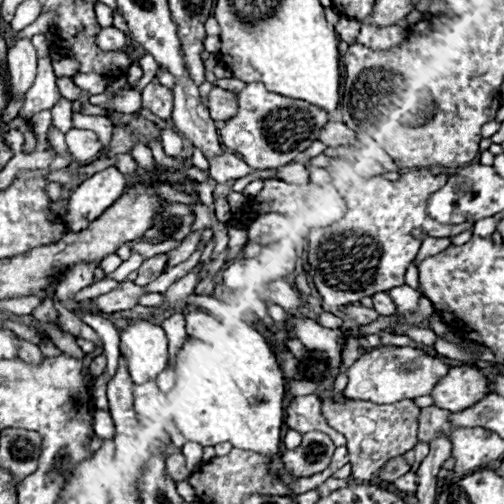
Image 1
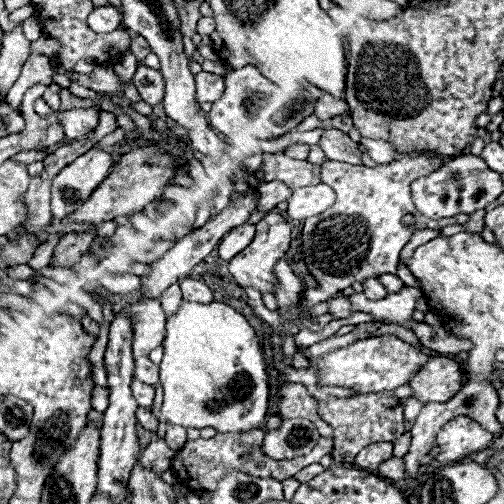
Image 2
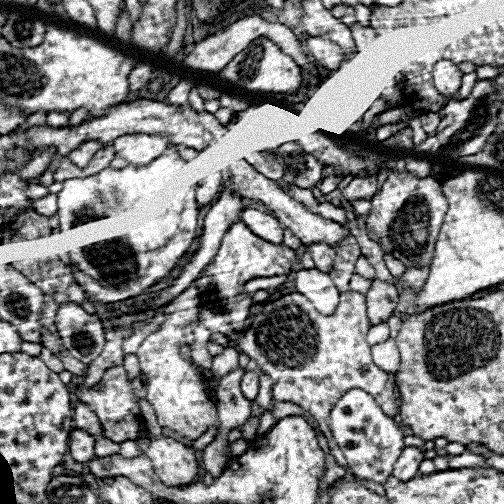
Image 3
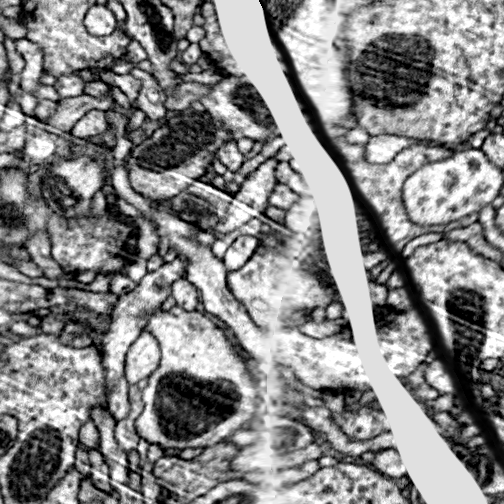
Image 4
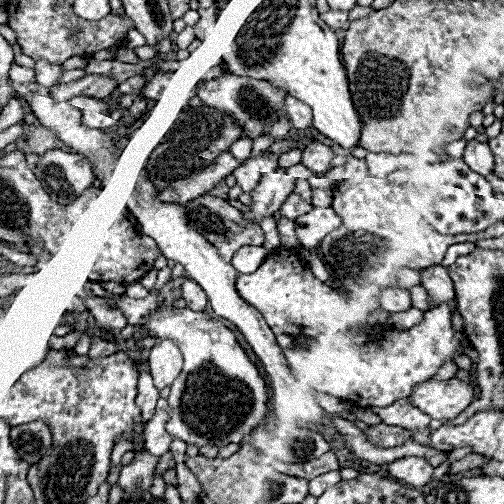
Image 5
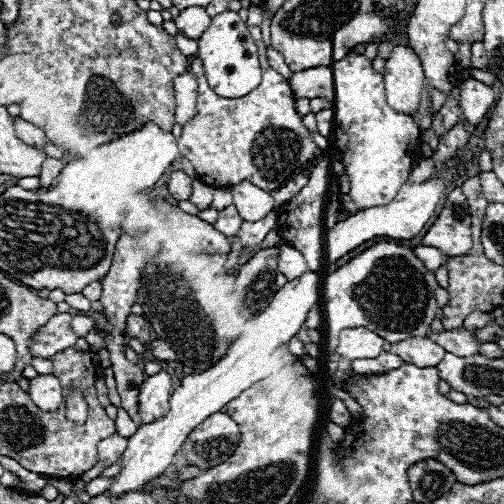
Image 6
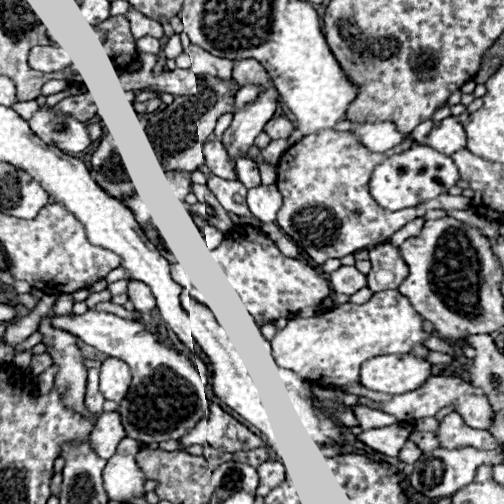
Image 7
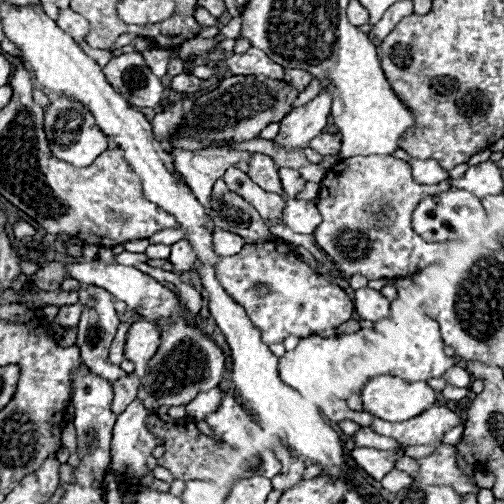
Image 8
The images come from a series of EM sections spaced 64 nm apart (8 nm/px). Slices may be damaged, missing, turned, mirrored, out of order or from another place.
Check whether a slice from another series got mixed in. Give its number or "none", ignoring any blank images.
none

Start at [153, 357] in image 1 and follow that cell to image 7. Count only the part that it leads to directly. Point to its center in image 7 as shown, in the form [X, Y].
[116, 380]

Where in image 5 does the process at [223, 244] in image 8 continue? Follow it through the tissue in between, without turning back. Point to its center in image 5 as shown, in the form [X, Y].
[248, 260]

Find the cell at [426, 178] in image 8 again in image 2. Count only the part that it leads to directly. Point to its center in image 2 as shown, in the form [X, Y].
[384, 153]

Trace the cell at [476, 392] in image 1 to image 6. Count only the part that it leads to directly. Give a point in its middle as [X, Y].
[404, 75]

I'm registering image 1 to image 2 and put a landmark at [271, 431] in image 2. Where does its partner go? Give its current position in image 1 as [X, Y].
[287, 446]

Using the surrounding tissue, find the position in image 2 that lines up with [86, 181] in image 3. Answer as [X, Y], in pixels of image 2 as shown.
[166, 393]

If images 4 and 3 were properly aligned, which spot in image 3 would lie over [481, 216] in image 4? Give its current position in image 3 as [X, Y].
[347, 475]

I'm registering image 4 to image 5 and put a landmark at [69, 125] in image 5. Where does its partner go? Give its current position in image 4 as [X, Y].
[67, 131]

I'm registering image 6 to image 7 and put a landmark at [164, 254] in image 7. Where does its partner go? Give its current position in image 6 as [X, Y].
[276, 289]

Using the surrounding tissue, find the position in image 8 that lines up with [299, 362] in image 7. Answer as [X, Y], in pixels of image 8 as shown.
[301, 382]

